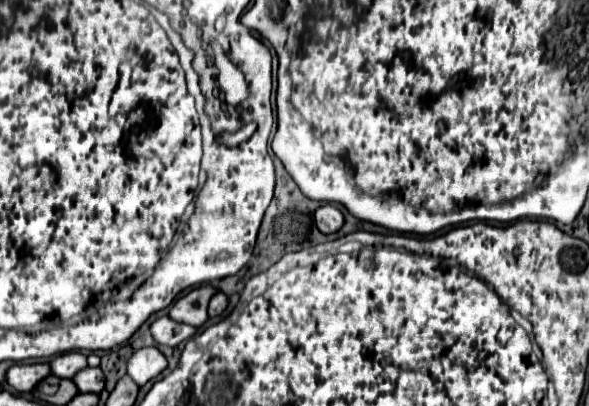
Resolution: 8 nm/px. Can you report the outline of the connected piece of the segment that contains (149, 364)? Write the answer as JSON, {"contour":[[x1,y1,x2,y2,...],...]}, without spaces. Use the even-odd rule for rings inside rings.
{"contour":[[156,346,142,348,142,350,136,350,132,354,132,358,128,360,128,376,138,386,144,386,148,380,152,380,160,372,164,372,166,366,168,366,168,360]]}

